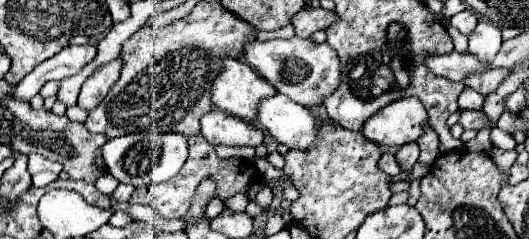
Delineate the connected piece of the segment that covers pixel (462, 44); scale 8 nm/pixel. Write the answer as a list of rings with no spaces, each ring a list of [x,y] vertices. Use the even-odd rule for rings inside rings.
[[[445,22],[444,26],[447,28],[449,35],[453,41],[454,50],[459,53],[465,53],[468,49],[468,38],[464,34],[461,34],[450,22]]]

